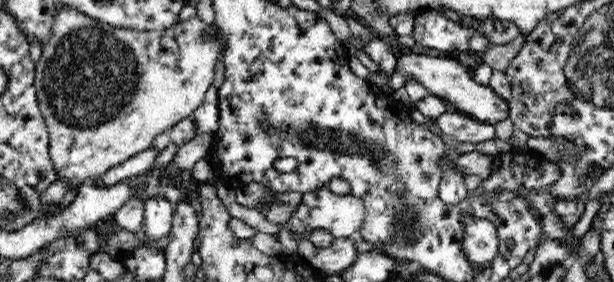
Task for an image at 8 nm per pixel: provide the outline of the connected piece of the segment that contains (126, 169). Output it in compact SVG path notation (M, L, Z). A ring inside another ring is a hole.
M150 147L131 156L126 162L121 162L118 166L112 166L110 170L106 170L101 176L101 183L106 188L110 188L110 186L114 186L127 178L152 171L152 166L154 166L158 154L160 154L160 151Z

